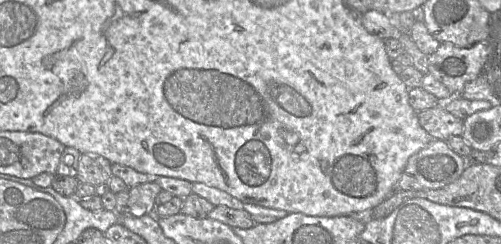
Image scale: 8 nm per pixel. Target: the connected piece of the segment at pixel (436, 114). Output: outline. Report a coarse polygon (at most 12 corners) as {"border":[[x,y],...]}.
{"border":[[442,106],[418,112],[435,140],[462,136],[463,120]]}

